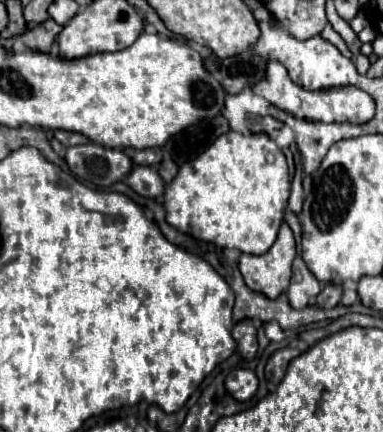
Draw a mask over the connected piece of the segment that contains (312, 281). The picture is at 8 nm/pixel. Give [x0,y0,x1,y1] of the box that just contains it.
[287,256,321,308]

